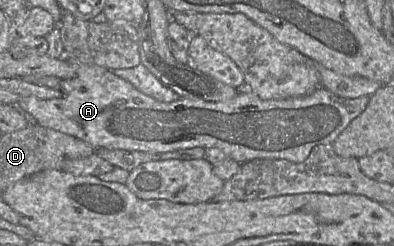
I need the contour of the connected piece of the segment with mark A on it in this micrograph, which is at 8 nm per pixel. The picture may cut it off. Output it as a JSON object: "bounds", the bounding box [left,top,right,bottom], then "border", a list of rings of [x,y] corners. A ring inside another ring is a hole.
{"bounds":[18,61,371,164],"border":[[[77,61],[68,62],[76,66],[76,75],[61,81],[62,97],[40,99],[30,96],[20,100],[18,104],[32,115],[39,125],[74,136],[95,149],[162,154],[195,147],[218,148],[228,158],[240,164],[255,159],[286,159],[293,163],[301,163],[307,159],[316,145],[332,144],[351,121],[365,110],[371,97],[363,95],[354,99],[343,98],[319,87],[301,97],[263,100],[245,87],[238,90],[234,98],[225,102],[207,102],[180,97],[176,101],[163,103],[143,94],[131,83],[104,67]]]}

